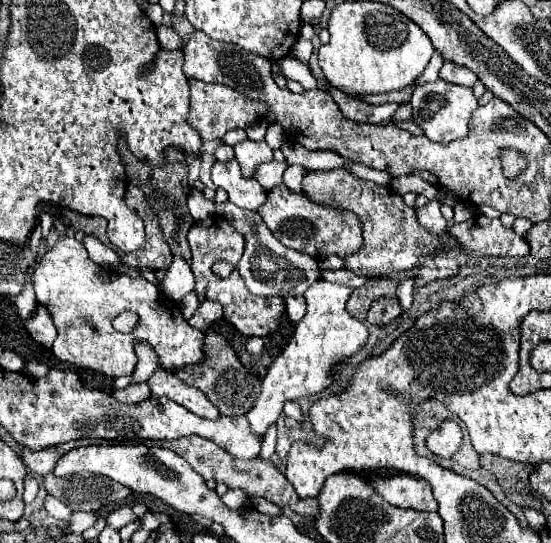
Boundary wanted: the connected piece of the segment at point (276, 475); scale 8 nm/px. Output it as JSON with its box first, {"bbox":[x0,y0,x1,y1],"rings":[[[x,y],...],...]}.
{"bbox":[157,436,319,518],"rings":[[[183,436],[179,440],[171,440],[171,442],[157,442],[161,446],[171,448],[173,452],[177,452],[181,458],[185,458],[191,468],[201,474],[205,480],[213,478],[217,482],[223,482],[227,488],[241,488],[243,492],[247,492],[247,496],[251,498],[265,498],[267,502],[273,502],[279,508],[289,508],[297,514],[303,516],[311,516],[317,518],[319,514],[319,502],[315,498],[299,498],[297,492],[293,490],[291,482],[283,476],[283,472],[271,462],[271,460],[263,460],[263,458],[253,458],[253,460],[239,460],[235,456],[231,456],[229,452],[225,452],[223,448],[219,448],[217,444],[213,444],[211,440],[205,440],[201,436]]]}

